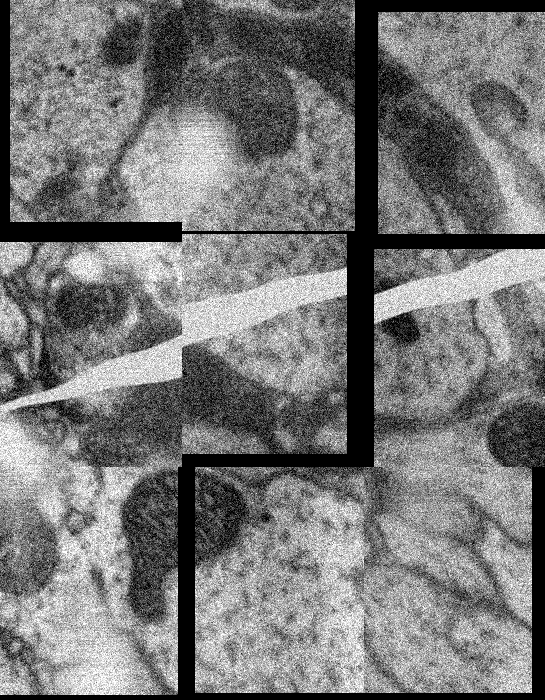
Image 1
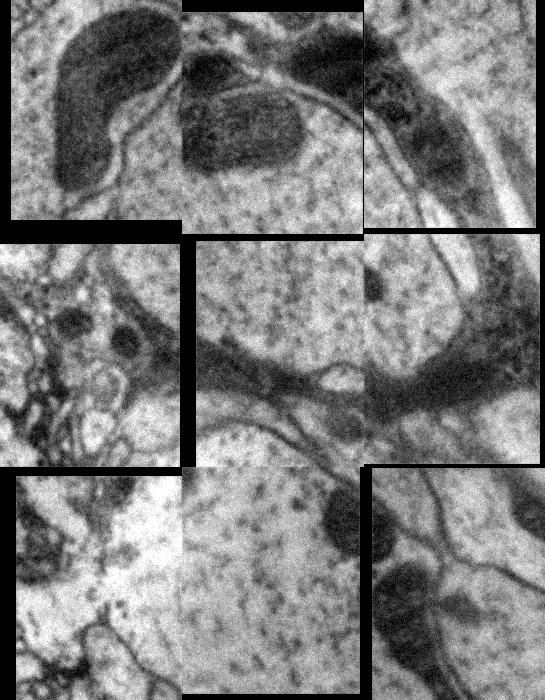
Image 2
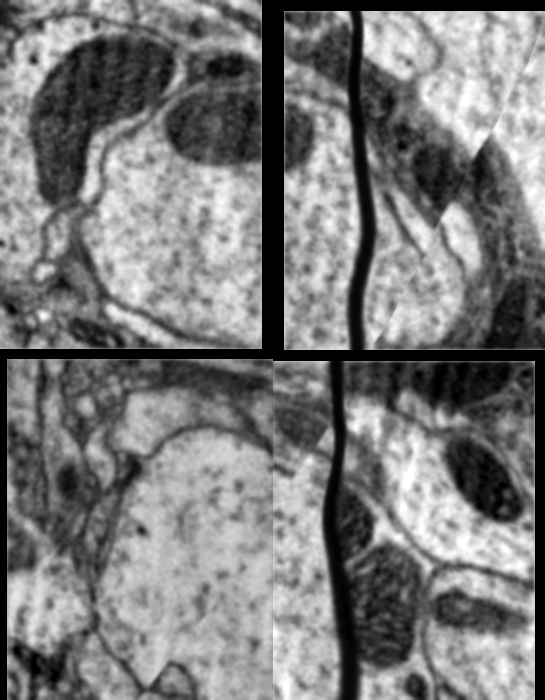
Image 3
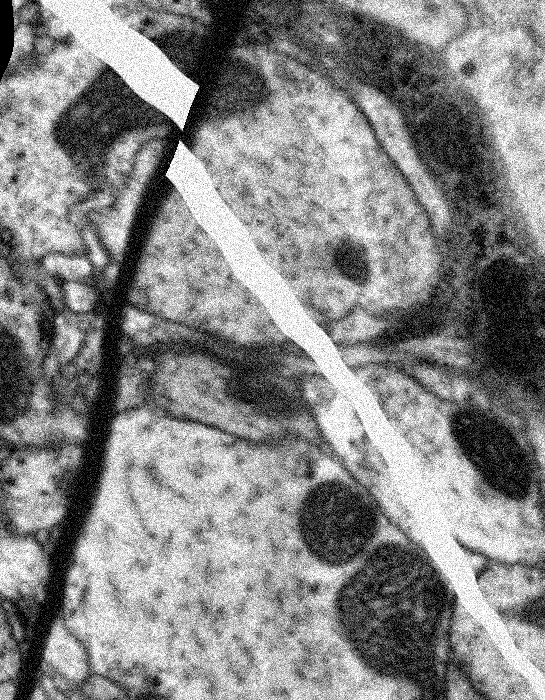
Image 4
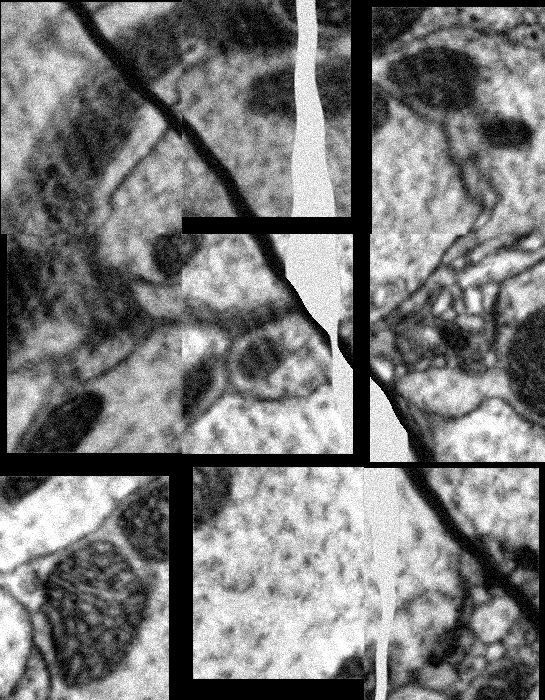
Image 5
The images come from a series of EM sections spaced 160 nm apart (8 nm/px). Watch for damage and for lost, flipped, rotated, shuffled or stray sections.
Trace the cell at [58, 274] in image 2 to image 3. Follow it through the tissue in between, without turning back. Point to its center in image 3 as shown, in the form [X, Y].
[60, 235]

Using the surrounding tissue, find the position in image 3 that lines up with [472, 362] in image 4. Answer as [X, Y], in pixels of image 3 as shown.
[455, 371]

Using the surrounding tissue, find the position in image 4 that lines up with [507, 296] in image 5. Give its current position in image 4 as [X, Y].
[40, 300]

